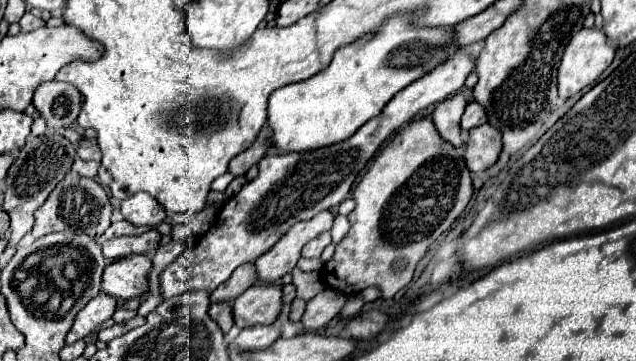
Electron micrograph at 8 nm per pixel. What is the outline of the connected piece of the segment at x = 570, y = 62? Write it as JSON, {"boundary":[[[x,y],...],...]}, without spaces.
{"boundary":[[[583,27],[569,41],[569,45],[567,45],[565,53],[563,53],[563,61],[559,65],[559,77],[557,77],[557,81],[559,81],[559,97],[569,99],[575,93],[583,91],[585,87],[593,85],[599,79],[599,75],[611,65],[613,57],[615,57],[615,47],[609,45],[607,35],[603,31],[599,31],[599,29],[595,29],[595,27],[593,29]]]}

